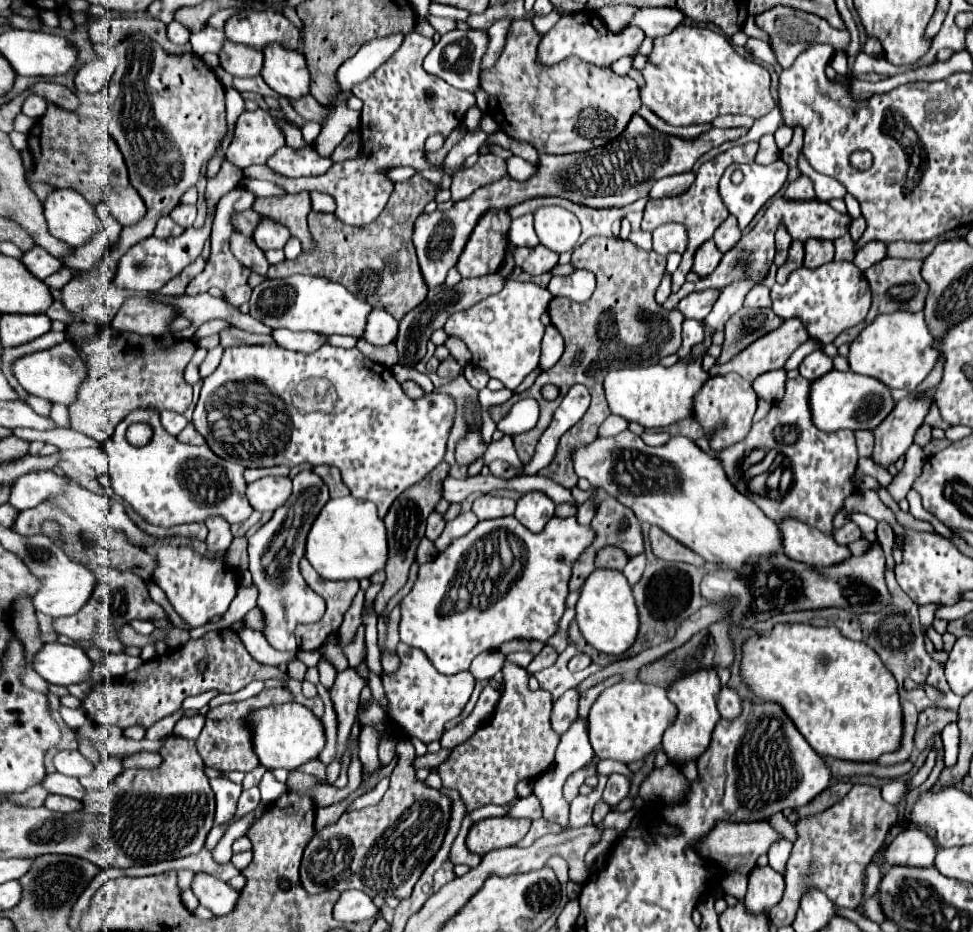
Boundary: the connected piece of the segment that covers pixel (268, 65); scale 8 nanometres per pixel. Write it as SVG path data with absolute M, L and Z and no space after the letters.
M271 43L265 47L263 55L265 65L261 77L273 91L293 101L311 93L311 75L301 51L291 51Z

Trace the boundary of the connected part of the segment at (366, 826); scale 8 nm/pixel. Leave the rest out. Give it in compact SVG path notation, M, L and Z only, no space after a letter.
M399 739L397 753L399 763L389 777L391 785L383 799L373 807L343 813L333 827L317 831L307 843L299 869L299 883L307 893L359 889L369 897L393 895L405 899L411 895L413 885L441 847L451 801L415 779L415 769L411 767L415 749L411 741Z

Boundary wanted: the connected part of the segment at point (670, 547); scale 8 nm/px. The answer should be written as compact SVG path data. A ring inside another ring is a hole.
M651 527L649 531L649 539L651 539L651 547L653 553L665 561L683 561L683 563L691 563L697 567L705 565L705 559L695 555L695 551L691 551L689 547L683 547L683 543L679 543L677 539L671 539L663 529L659 527Z

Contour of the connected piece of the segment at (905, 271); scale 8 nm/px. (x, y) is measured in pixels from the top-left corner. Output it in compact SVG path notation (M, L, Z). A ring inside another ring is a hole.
M885 257L881 261L877 261L875 265L871 265L869 269L865 269L865 279L869 281L869 287L871 287L871 293L873 293L873 305L869 309L869 315L863 323L843 331L841 335L835 337L835 345L843 345L843 343L851 343L859 331L863 331L877 315L881 313L895 313L895 311L923 311L923 305L925 305L925 295L927 295L927 283L923 281L921 277L921 261L917 259L897 259L897 257Z

